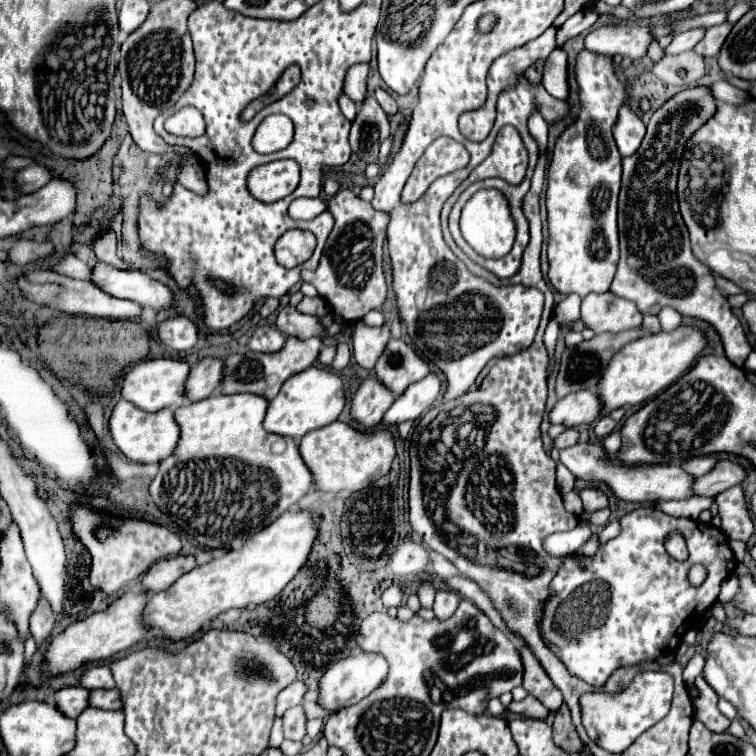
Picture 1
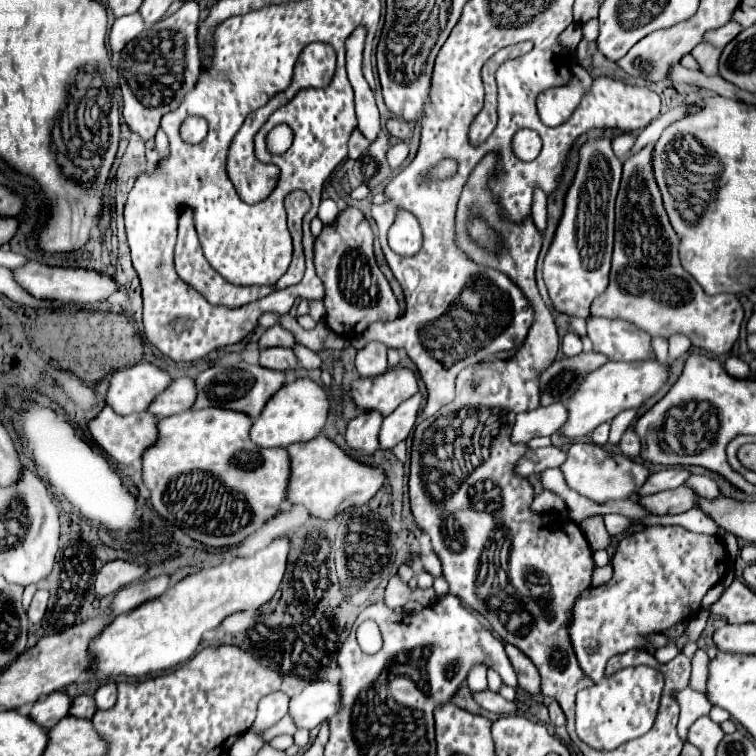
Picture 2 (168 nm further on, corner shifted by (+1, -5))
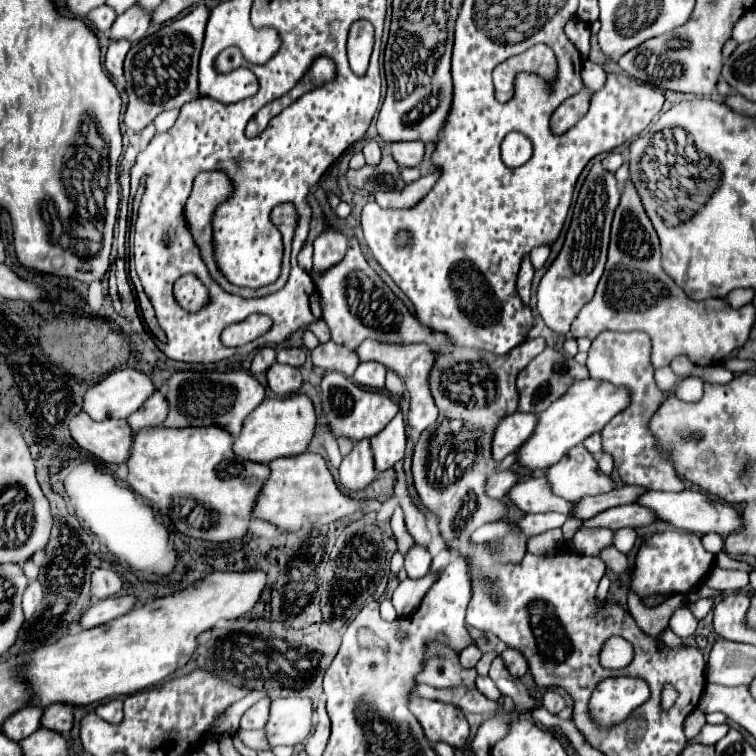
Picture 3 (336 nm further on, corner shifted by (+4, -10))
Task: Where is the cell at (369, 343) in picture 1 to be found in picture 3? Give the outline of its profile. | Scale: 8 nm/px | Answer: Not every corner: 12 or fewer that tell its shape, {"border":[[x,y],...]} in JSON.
{"border":[[361,362],[355,384],[383,390],[385,366]]}

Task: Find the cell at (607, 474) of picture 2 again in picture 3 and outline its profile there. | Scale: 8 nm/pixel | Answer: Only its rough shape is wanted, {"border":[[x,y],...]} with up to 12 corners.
{"border":[[583,444],[551,466],[553,492],[569,502],[615,490]]}

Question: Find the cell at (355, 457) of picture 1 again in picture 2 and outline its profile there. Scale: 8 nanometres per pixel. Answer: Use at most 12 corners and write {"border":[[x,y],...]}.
{"border":[[322,435],[290,445],[286,501],[332,519],[368,503],[380,467]]}

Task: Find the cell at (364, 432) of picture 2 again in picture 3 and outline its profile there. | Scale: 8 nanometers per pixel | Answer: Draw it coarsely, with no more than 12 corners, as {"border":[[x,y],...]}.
{"border":[[369,438],[353,444],[339,466],[345,490],[377,476]]}

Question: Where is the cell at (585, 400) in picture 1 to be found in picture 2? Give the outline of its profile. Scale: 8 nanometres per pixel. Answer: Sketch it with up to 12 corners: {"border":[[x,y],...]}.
{"border":[[562,403],[518,413],[510,439],[528,443],[564,425]]}

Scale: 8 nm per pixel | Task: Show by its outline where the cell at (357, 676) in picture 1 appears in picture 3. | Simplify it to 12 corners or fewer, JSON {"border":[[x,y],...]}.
{"border":[[309,698],[271,702],[271,746],[297,746],[313,726]]}

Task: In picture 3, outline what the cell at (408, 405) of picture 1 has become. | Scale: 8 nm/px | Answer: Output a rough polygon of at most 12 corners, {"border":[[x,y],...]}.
{"border":[[399,412],[371,438],[375,468],[403,458],[405,418]]}

